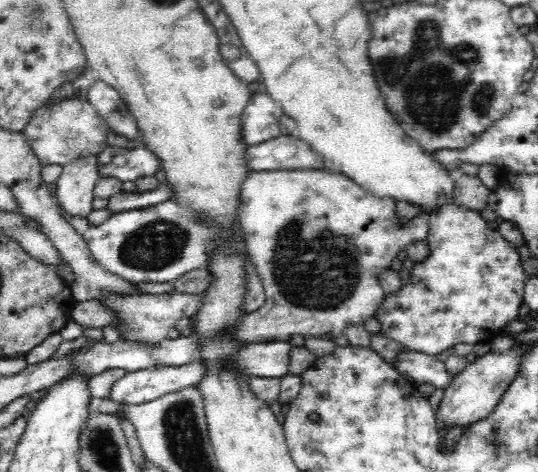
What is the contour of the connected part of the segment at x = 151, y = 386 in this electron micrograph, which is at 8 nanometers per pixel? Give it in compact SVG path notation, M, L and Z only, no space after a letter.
M195 360L179 367L159 366L126 372L113 384L110 400L125 405L152 402L165 394L195 387L205 372L204 364Z

